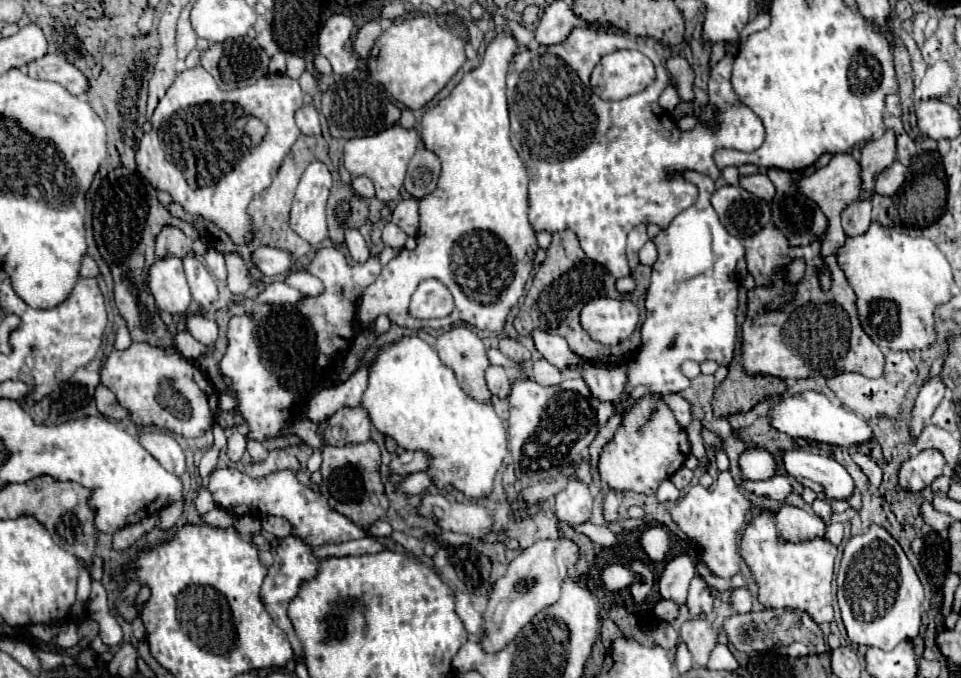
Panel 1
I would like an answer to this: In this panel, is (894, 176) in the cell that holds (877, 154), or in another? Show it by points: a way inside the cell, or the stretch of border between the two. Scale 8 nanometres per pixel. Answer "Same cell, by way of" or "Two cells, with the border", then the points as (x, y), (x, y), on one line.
Two cells, with the border (875, 192), (877, 177), (885, 169), (888, 169), (895, 161), (897, 161)

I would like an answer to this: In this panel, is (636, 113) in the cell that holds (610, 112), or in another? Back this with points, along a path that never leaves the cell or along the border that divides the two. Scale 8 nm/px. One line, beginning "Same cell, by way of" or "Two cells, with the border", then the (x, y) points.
Same cell, by way of (621, 120)

